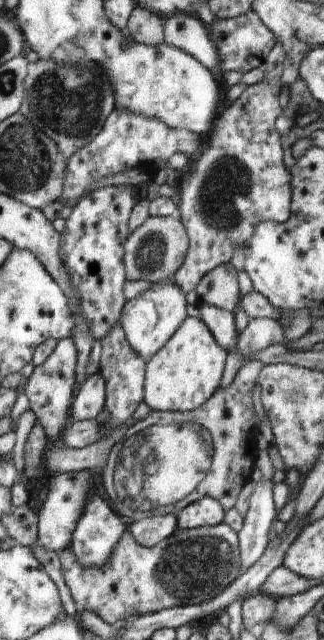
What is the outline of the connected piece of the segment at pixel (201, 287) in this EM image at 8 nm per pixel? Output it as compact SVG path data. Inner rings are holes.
M230 262L210 270L195 288L198 302L235 312L241 300L237 272Z

